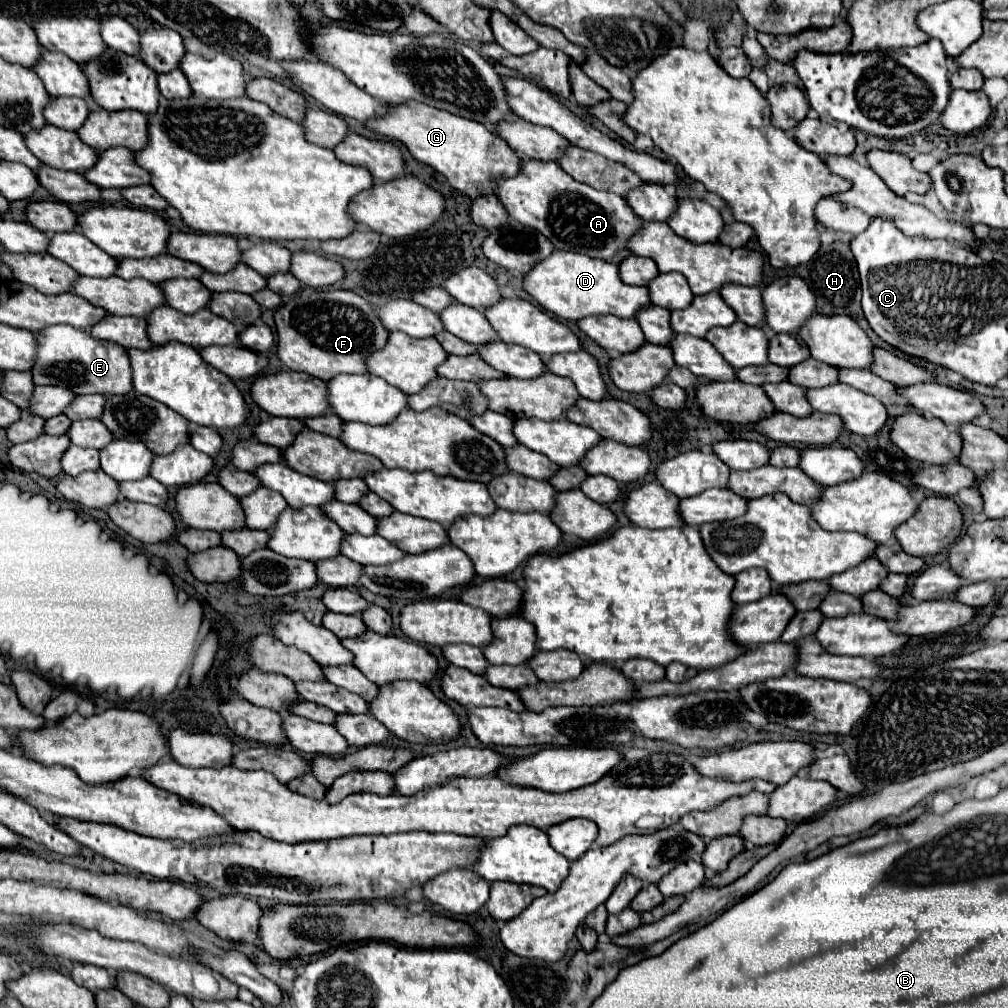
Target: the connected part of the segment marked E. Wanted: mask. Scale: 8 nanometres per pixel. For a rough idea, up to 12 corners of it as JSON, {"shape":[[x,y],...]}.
{"shape":[[71,325],[37,333],[35,385],[133,389],[127,349]]}

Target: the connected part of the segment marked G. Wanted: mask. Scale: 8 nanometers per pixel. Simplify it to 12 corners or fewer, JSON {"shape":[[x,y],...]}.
{"shape":[[425,103],[367,127],[471,199],[517,175],[495,131]]}

